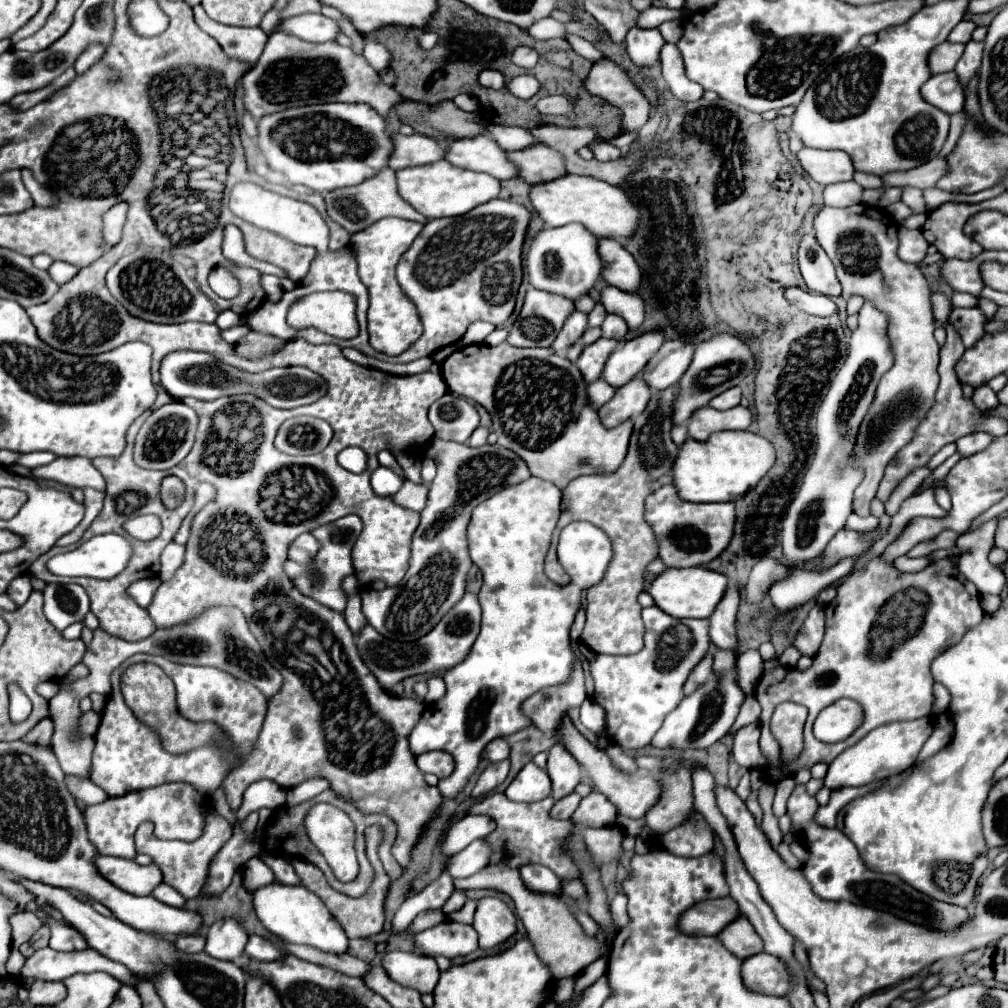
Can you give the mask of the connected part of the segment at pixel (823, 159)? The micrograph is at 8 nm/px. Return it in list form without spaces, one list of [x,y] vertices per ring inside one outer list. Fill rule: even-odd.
[[[802,148],[796,156],[802,168],[810,174],[810,178],[824,186],[836,182],[848,182],[854,176],[854,166],[846,152]]]

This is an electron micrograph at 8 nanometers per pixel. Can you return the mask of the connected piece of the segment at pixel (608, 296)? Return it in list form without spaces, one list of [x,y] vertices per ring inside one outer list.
[[[606,286],[602,290],[602,306],[610,314],[618,314],[626,320],[630,330],[638,330],[644,324],[646,312],[644,312],[644,300],[638,294],[622,292],[614,286]]]

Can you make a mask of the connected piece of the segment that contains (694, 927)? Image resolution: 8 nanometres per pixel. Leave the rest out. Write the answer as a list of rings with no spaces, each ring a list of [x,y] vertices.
[[[730,896],[718,900],[704,900],[686,910],[678,926],[690,936],[716,936],[722,932],[722,928],[740,918],[740,914],[742,912],[738,904]]]

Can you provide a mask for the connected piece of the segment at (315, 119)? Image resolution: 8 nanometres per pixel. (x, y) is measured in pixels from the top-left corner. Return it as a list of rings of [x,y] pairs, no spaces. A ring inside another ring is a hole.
[[[316,104],[290,108],[276,112],[258,120],[258,146],[268,160],[272,170],[282,170],[288,174],[290,184],[304,184],[320,194],[332,192],[336,188],[356,186],[388,166],[388,156],[392,154],[392,134],[386,120],[368,104]]]

